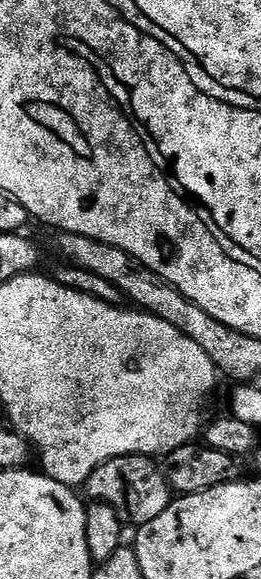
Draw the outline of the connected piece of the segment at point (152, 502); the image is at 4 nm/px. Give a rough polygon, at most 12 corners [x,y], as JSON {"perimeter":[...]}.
{"perimeter":[[107,459],[84,479],[93,502],[139,528],[171,501],[158,463]]}

